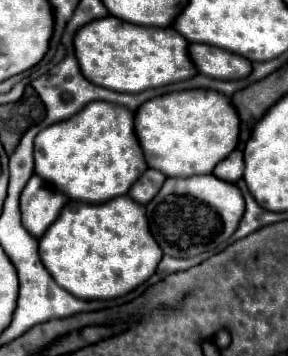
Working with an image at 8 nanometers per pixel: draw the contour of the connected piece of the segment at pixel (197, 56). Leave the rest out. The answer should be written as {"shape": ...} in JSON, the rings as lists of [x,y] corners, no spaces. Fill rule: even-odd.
{"shape":[[[190,44],[190,58],[200,74],[216,80],[242,80],[252,72],[252,62],[216,46]]]}

